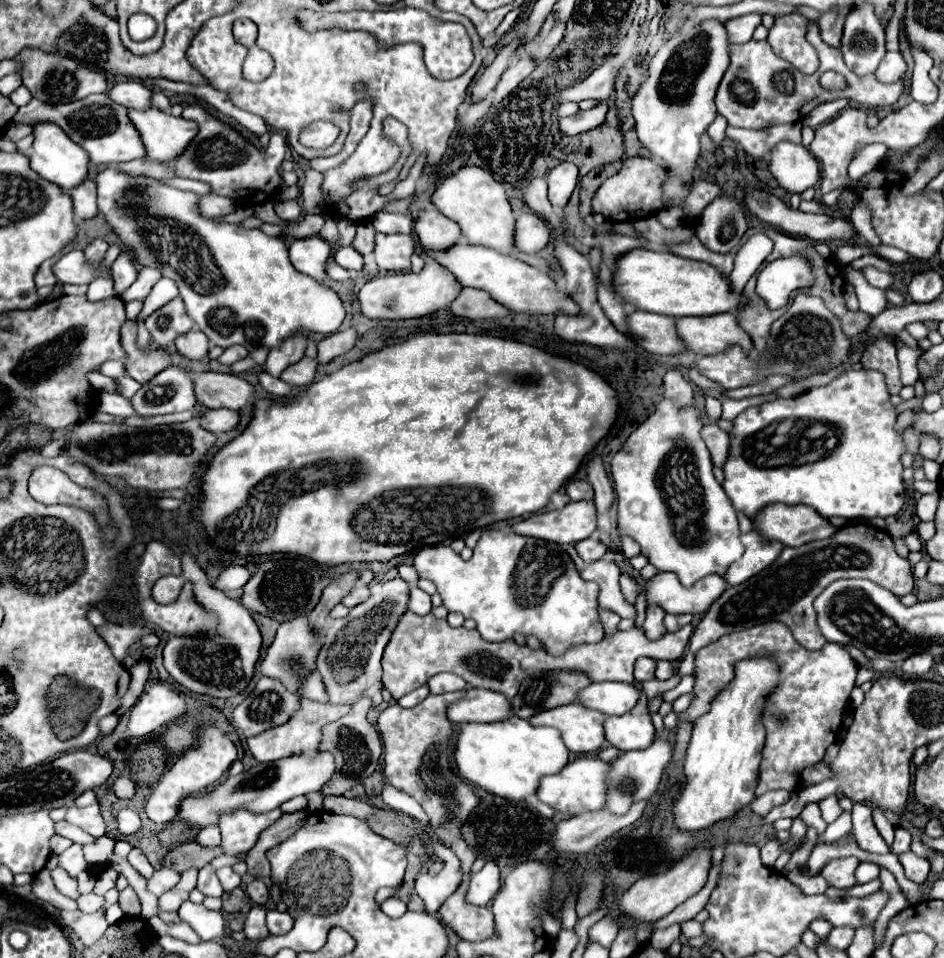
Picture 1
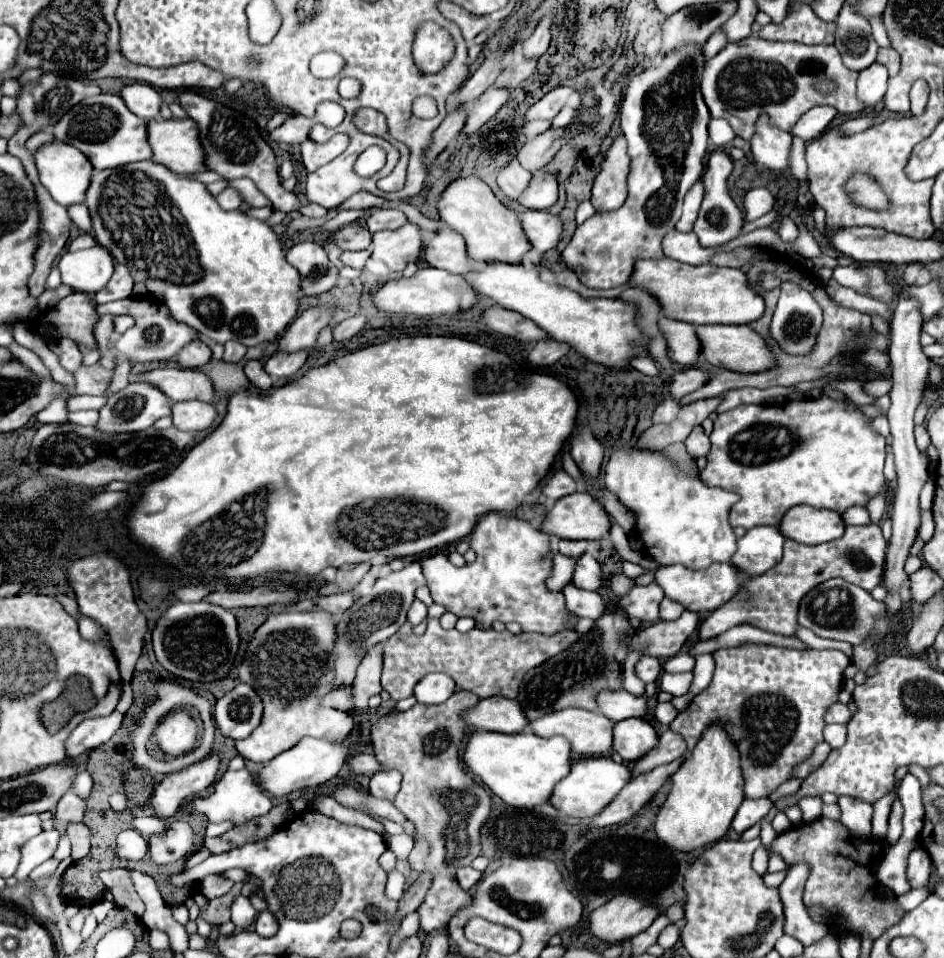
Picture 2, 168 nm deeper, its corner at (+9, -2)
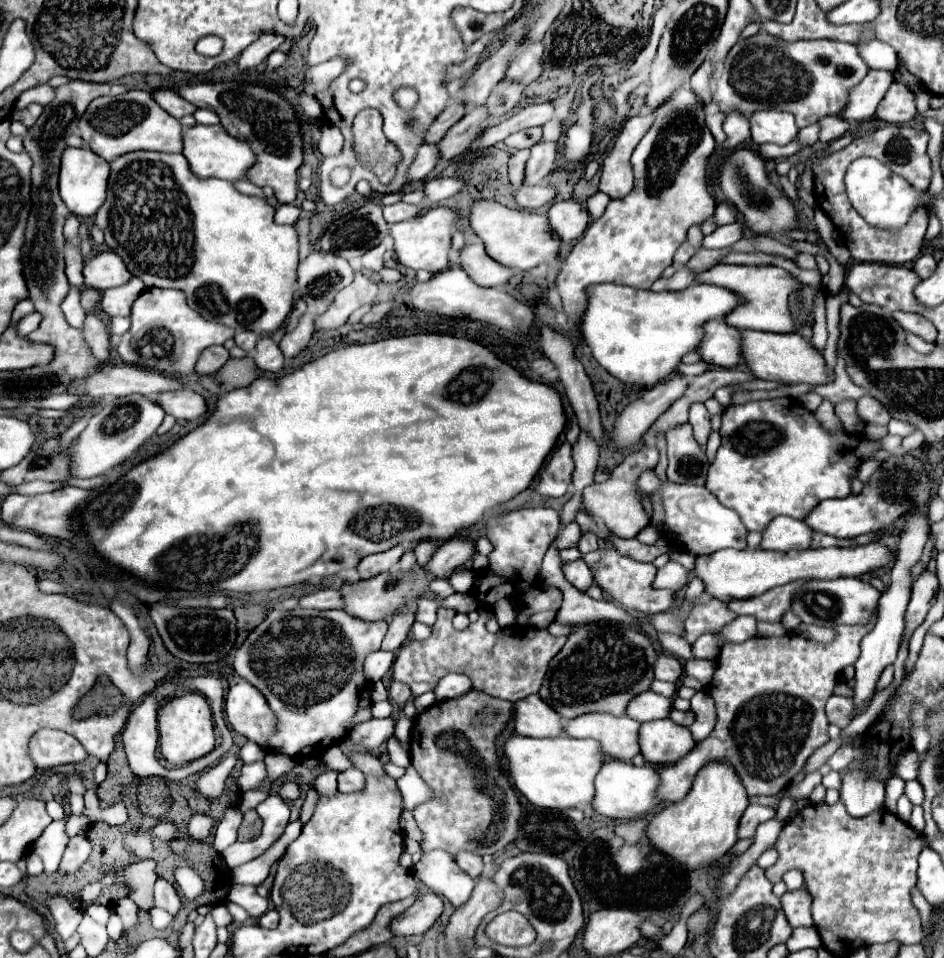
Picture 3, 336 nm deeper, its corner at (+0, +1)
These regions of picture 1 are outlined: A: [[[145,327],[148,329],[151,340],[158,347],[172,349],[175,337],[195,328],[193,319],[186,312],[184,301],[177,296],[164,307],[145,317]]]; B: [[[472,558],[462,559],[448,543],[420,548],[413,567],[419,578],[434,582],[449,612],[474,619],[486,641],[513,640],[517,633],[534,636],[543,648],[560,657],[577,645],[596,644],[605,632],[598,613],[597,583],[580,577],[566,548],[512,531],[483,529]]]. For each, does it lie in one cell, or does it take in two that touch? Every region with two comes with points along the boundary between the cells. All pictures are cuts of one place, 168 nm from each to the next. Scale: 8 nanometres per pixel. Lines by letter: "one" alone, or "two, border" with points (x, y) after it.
A: one
B: one

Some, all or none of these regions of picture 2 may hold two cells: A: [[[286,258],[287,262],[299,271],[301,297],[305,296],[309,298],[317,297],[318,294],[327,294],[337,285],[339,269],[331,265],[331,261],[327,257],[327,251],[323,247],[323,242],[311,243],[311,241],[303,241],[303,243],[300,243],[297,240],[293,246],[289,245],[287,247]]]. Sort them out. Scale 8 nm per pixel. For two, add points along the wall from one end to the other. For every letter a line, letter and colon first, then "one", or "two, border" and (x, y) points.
A: one

